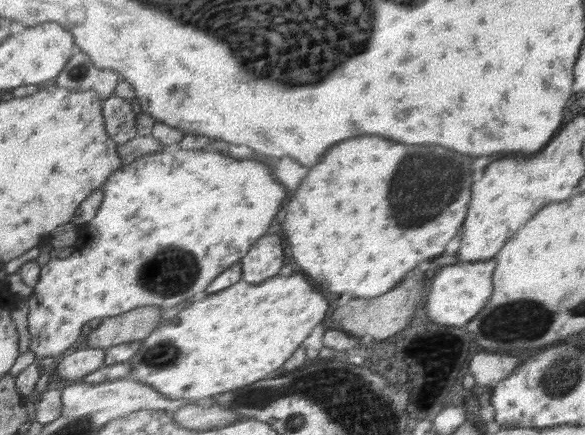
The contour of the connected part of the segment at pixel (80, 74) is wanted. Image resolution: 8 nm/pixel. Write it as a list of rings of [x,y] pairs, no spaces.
[[[75,55],[56,82],[74,91],[96,90],[106,101],[116,94],[122,80],[123,74],[113,69],[99,68],[91,56]]]

